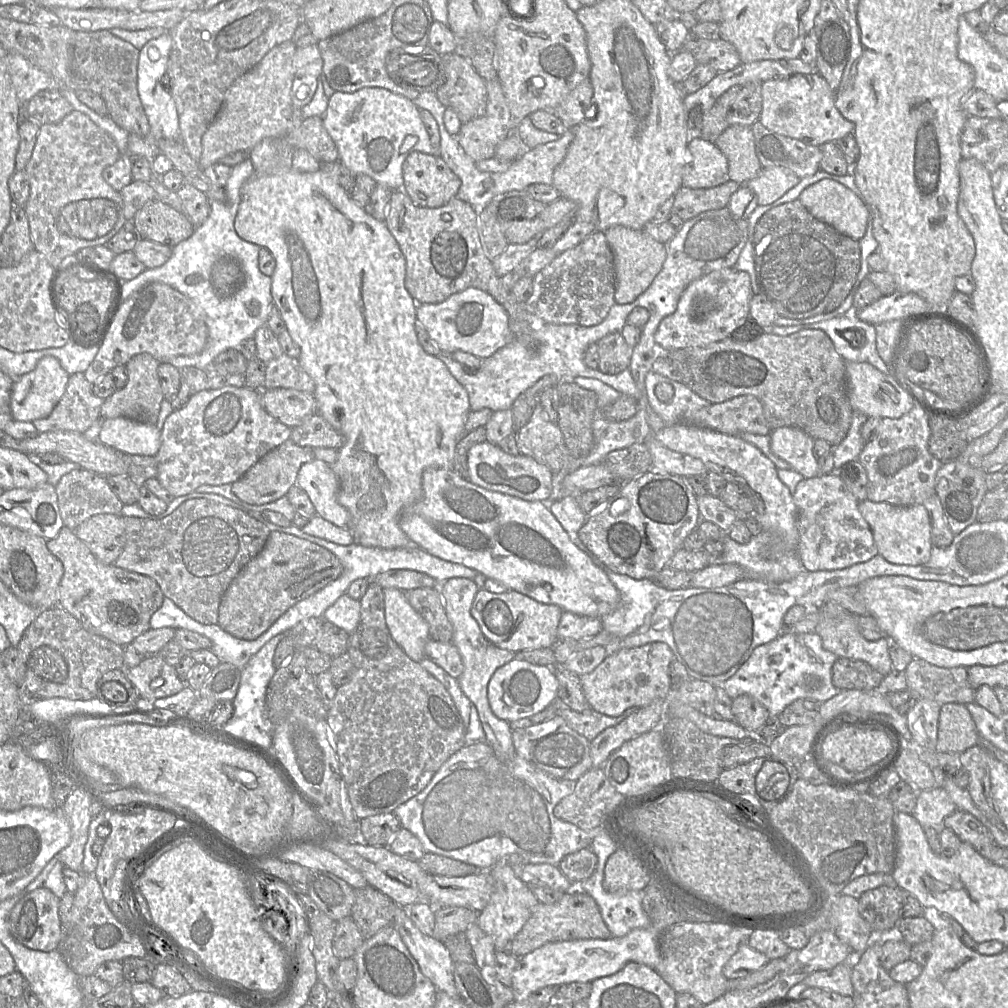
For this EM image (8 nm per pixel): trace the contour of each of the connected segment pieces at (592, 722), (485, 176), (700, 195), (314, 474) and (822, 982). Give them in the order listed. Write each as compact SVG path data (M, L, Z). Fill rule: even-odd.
M556 701L555 709L556 715L562 717L570 728L588 741L592 741L603 730L619 724L629 715L637 712L639 708L630 707L617 717L609 717L592 709L583 712L573 711L562 702Z
M420 92L413 102L418 109L429 111L436 120L440 134L437 154L461 181L456 197L469 203L476 210L486 207L495 196L505 192L526 190L535 183L552 185L554 170L565 158L567 149L574 139L574 130L567 130L557 140L530 149L524 156L513 161L505 172L483 172L475 166L475 161L465 154L456 136L451 136L447 132L443 124L446 107L438 100L435 92Z
M732 180L713 188L692 189L682 186L673 196L672 214L685 222L703 212L725 208L740 186Z
M321 459L303 464L296 485L309 496L316 514L338 526L349 525L349 513L338 502L339 480L332 466Z
M849 961L840 963L829 970L813 972L803 982L807 987L824 988L843 996L852 997L854 993Z

